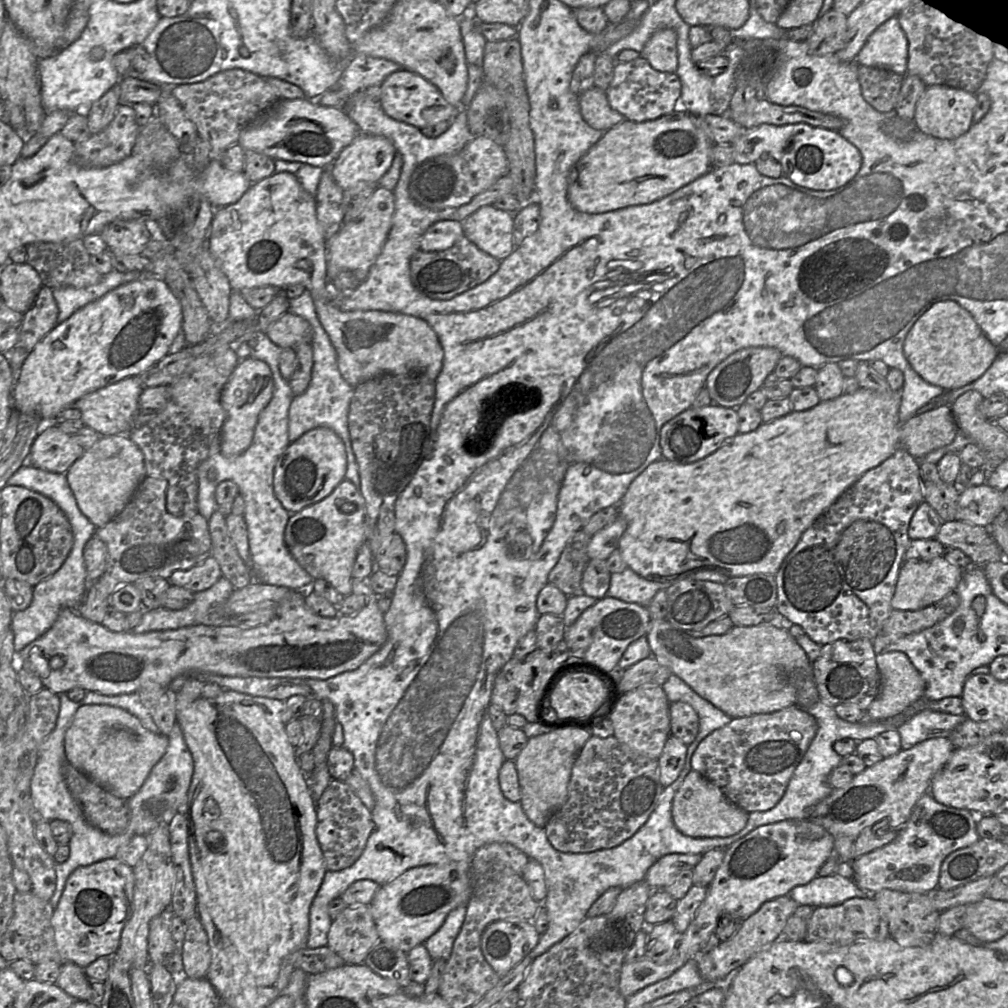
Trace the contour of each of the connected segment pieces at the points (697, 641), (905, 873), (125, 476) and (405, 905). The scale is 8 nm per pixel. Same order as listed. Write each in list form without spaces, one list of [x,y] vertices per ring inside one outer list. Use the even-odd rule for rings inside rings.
[[[666,619],[651,620],[646,633],[647,641],[651,650],[651,655],[663,666],[667,667],[671,674],[683,680],[700,697],[712,703],[731,718],[745,717],[754,714],[772,713],[790,706],[796,705],[796,686],[795,680],[798,675],[812,674],[812,663],[809,661],[803,648],[797,643],[797,640],[785,628],[778,628],[771,623],[763,623],[755,626],[734,626],[727,633],[722,635],[704,636],[695,638],[684,630],[674,627]]]
[[[928,791],[917,801],[909,819],[899,828],[893,841],[853,859],[852,879],[868,893],[882,889],[927,893],[937,889],[944,859],[980,839],[976,829],[978,819],[979,815],[969,810],[940,804]]]
[[[126,434],[101,436],[65,473],[81,512],[97,528],[105,526],[128,504],[146,476],[144,455]]]
[[[470,863],[428,864],[410,868],[391,882],[381,885],[369,908],[380,941],[408,953],[434,934],[451,910],[467,906],[470,895]]]

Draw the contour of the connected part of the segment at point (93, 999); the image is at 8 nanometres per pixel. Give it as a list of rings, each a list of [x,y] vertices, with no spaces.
[[[73,962],[61,963],[59,975],[54,984],[79,1001],[86,1001],[97,1006],[102,1001],[102,996],[91,988],[85,970]]]

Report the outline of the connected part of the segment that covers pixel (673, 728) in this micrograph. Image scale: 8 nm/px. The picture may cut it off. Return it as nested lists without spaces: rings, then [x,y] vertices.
[[[677,701],[669,704],[670,735],[685,745],[691,744],[699,730],[699,717],[693,707]]]

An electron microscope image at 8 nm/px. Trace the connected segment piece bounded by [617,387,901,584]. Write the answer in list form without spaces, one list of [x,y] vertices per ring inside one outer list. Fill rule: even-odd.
[[[860,387],[853,394],[821,401],[815,407],[804,411],[792,411],[789,414],[762,424],[754,431],[738,433],[724,443],[714,453],[693,463],[674,463],[665,458],[651,463],[629,485],[618,504],[618,517],[622,517],[627,527],[621,536],[617,549],[627,567],[636,574],[651,581],[672,584],[702,571],[718,571],[728,577],[739,577],[765,573],[776,575],[783,560],[796,546],[803,532],[826,511],[850,486],[865,472],[878,466],[892,456],[900,447],[899,442],[899,409],[901,391],[881,394]]]

